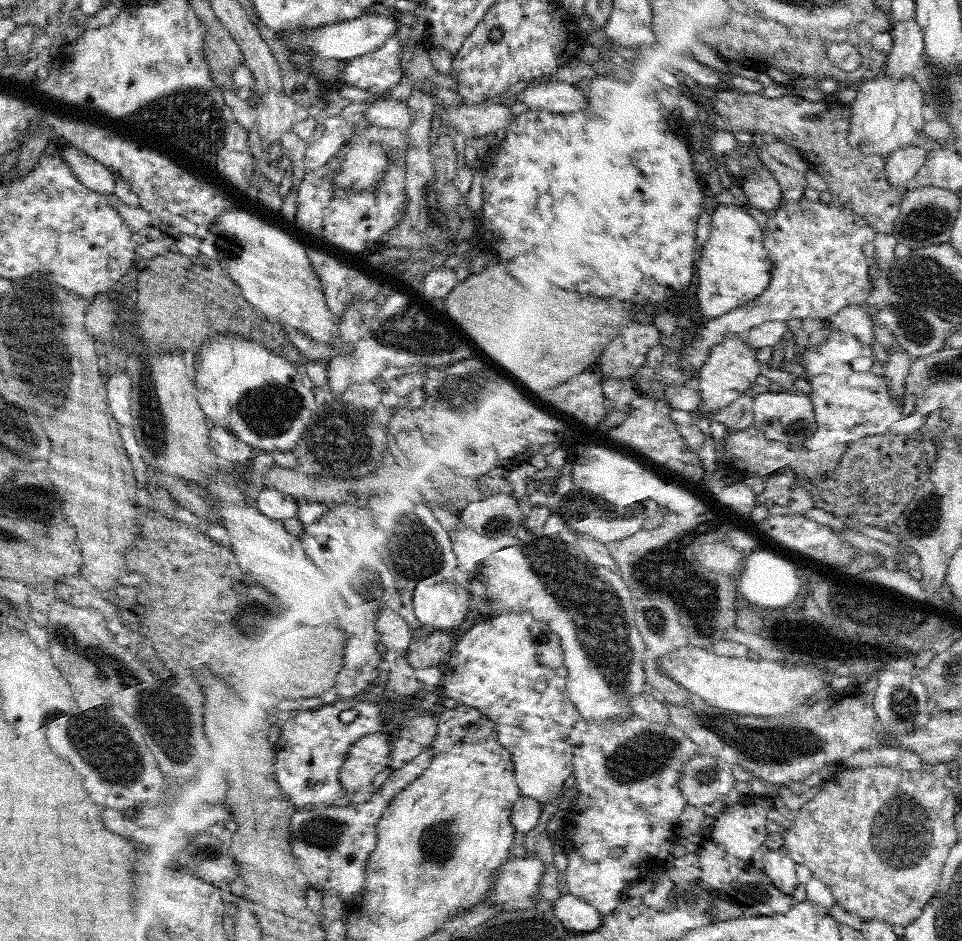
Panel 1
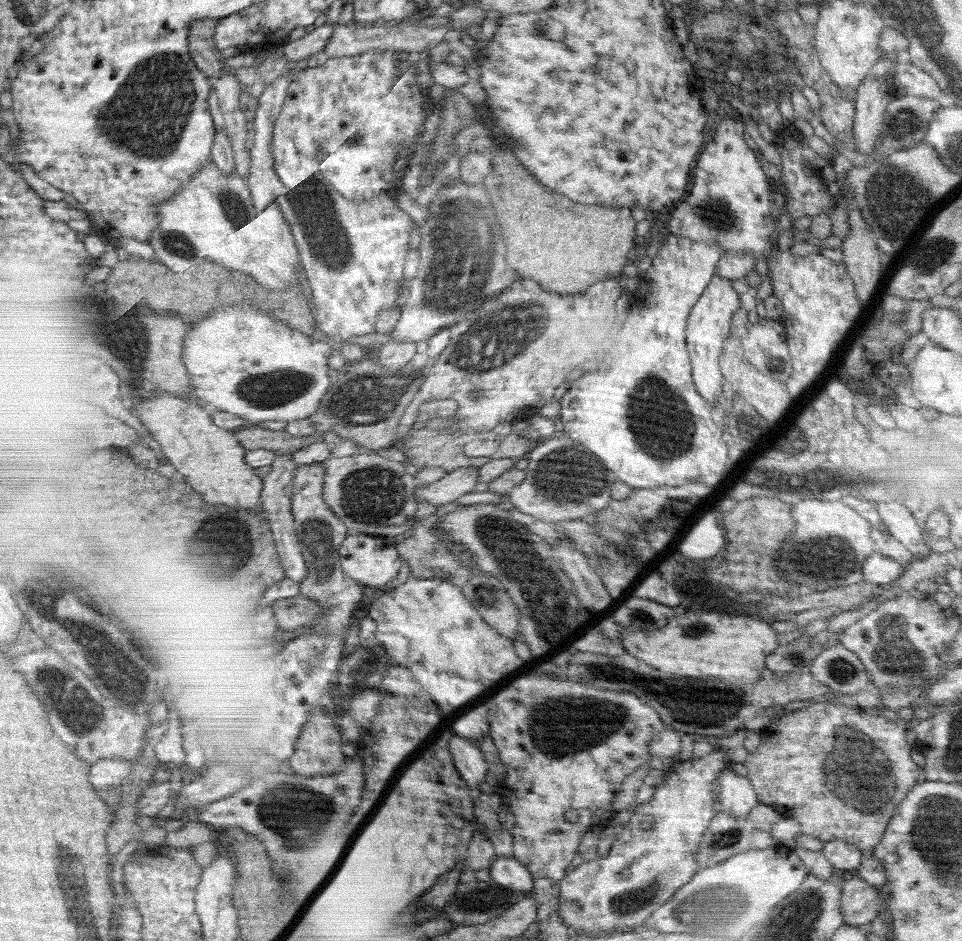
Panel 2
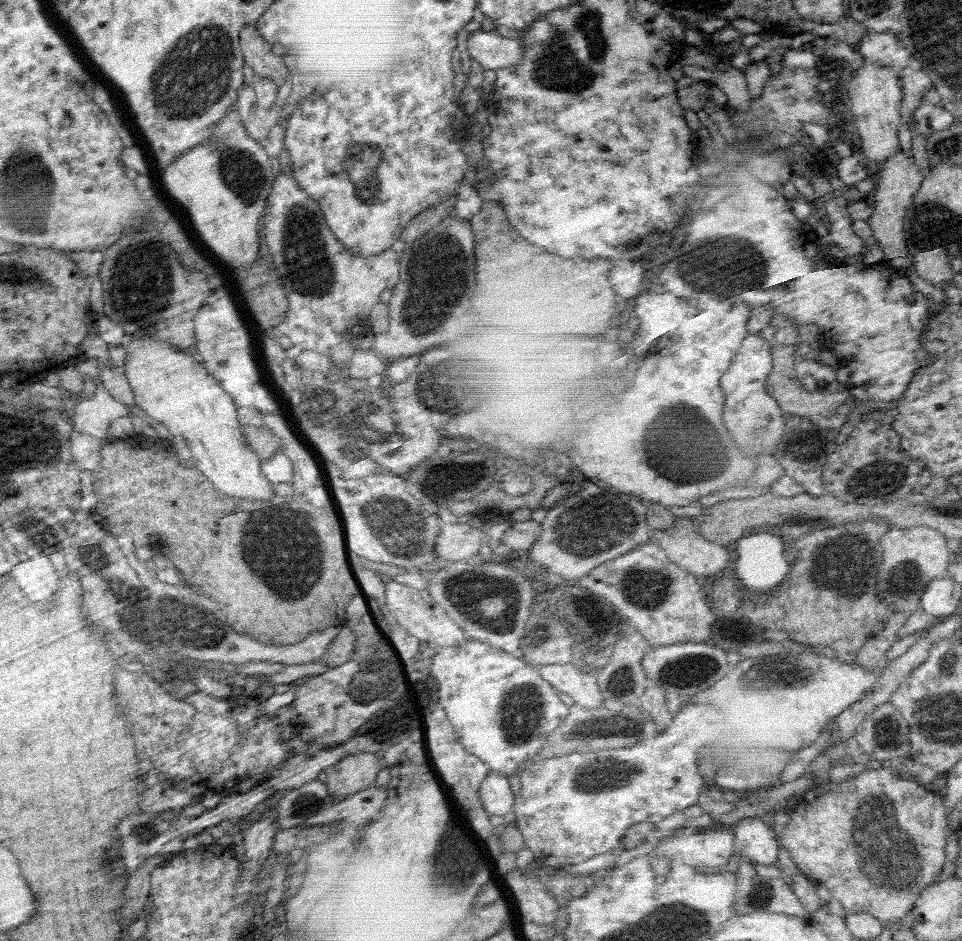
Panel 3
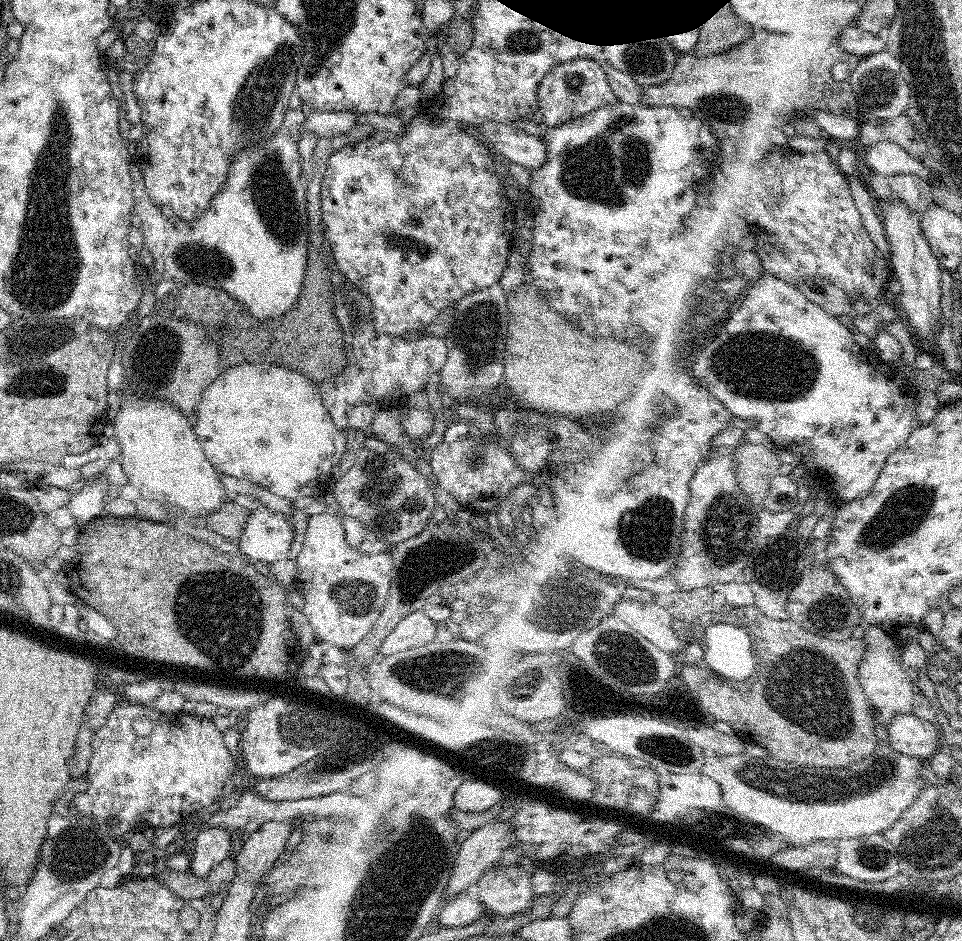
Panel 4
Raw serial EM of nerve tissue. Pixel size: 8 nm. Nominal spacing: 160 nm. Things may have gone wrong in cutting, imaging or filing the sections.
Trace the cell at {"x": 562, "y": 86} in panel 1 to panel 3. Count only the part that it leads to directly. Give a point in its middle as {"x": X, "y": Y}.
{"x": 494, "y": 53}

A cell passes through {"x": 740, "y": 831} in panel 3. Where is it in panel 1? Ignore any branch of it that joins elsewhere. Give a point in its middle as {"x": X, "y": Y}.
{"x": 780, "y": 869}

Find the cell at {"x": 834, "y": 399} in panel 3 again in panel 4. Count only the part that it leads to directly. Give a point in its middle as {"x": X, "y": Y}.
{"x": 759, "y": 466}

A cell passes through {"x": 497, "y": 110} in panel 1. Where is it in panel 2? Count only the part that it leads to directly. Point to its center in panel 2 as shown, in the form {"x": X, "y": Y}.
{"x": 346, "y": 42}

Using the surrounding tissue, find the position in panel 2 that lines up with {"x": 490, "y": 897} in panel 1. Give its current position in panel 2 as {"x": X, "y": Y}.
{"x": 446, "y": 863}

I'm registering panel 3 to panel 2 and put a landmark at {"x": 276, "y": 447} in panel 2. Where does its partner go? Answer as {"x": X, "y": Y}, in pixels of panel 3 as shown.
{"x": 294, "y": 455}

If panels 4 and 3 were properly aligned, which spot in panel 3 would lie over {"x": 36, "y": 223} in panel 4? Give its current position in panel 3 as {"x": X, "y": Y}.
{"x": 13, "y": 163}

